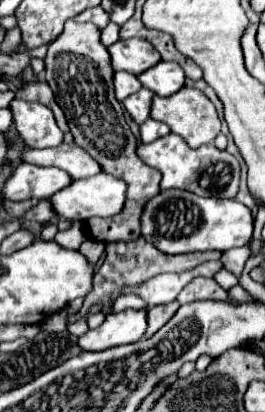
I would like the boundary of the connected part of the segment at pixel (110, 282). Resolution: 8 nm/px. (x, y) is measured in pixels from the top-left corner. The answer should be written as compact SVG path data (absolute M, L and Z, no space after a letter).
M137 238L135 242L111 242L107 244L105 250L105 260L101 264L101 268L95 272L93 278L93 290L87 294L81 310L75 314L67 316L67 324L73 324L75 320L79 320L93 304L103 302L103 312L109 312L109 306L113 304L113 300L119 296L121 286L125 284L139 284L145 282L147 278L153 278L153 274L161 274L161 272L183 272L187 268L193 268L201 262L207 260L219 260L221 252L195 252L195 254L179 254L179 256L169 256L159 252L155 246L151 246L151 242L147 242L145 238Z

